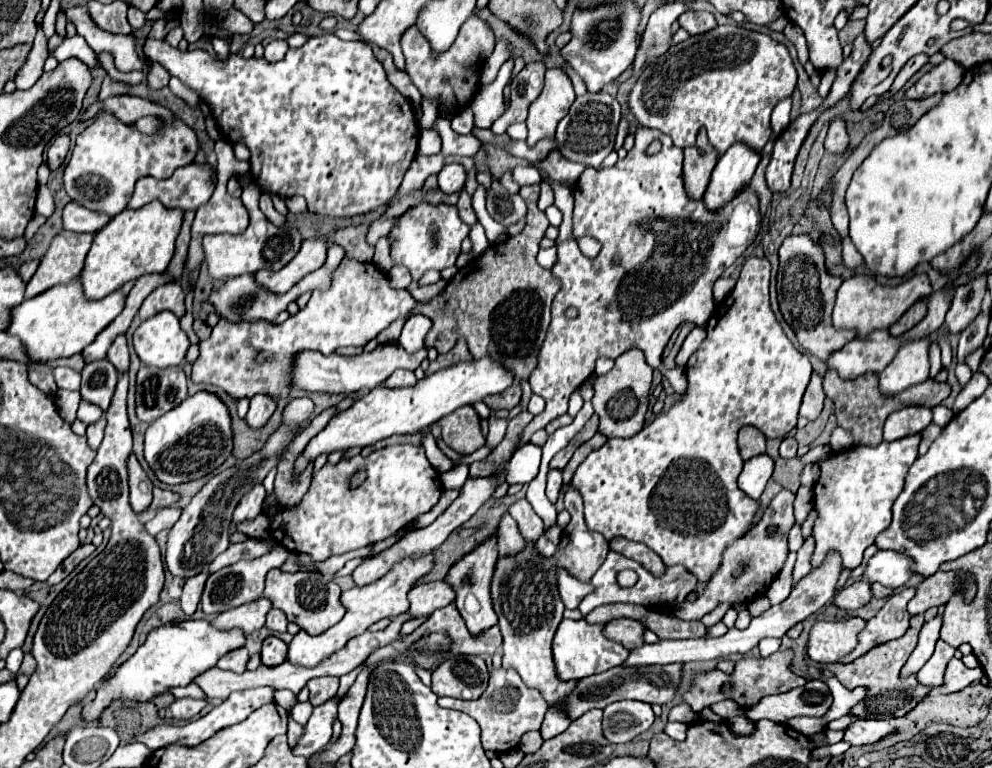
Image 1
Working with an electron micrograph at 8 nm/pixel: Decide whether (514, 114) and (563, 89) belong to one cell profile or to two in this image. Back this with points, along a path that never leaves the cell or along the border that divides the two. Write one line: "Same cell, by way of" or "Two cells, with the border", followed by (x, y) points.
Two cells, with the border (526, 121), (528, 116), (528, 107), (531, 105), (531, 102), (534, 102), (537, 99), (537, 96), (541, 94), (542, 89), (544, 88), (546, 70)

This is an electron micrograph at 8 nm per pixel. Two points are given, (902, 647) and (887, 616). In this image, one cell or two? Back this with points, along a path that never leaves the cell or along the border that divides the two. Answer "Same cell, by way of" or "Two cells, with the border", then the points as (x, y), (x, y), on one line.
Two cells, with the border (862, 655), (872, 650), (877, 644), (889, 643), (891, 640), (896, 640), (903, 636), (909, 629), (911, 616)

